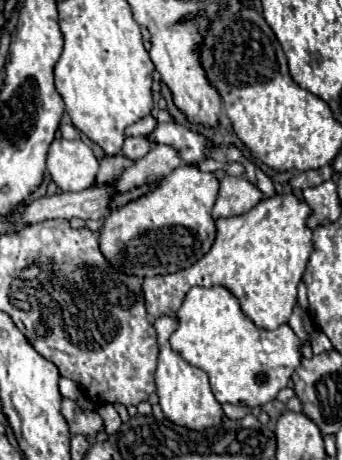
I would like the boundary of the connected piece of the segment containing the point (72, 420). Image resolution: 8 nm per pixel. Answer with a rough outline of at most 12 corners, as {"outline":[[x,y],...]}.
{"outline":[[62,400],[72,434],[96,436],[104,420],[94,410]]}

